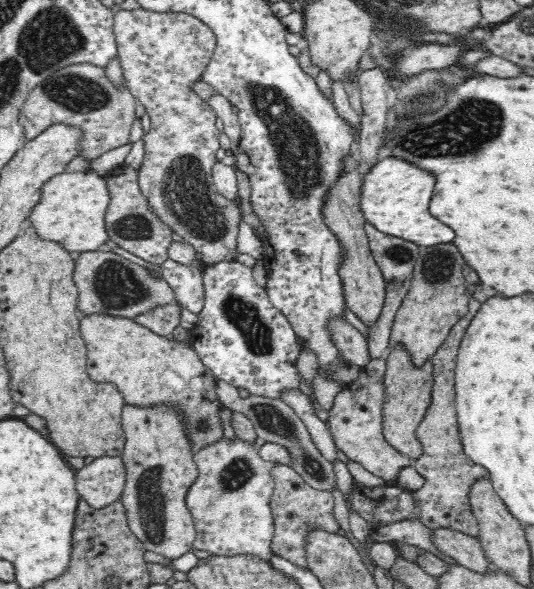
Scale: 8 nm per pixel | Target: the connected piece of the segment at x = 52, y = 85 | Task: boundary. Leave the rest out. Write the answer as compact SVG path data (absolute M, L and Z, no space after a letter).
M75 63L67 65L51 73L44 81L41 81L28 94L26 103L20 111L19 120L24 128L26 139L32 141L40 133L56 123L77 127L81 136L79 137L78 156L84 159L93 160L106 153L109 149L124 145L130 142L130 127L132 121L140 114L141 106L132 90L128 88L127 82L116 84L108 74L106 68L92 65L91 63Z

